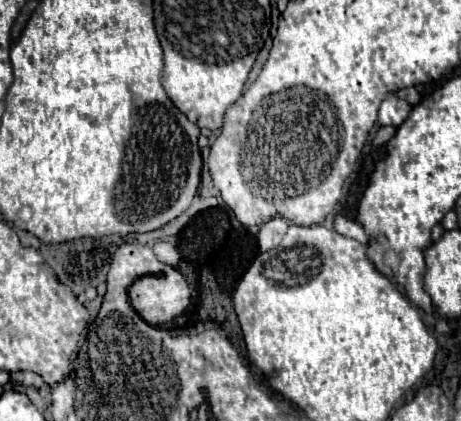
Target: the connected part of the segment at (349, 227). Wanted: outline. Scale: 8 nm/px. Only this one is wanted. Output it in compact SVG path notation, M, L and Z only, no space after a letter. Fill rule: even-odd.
M336 216L336 218L334 218L334 230L338 230L342 236L354 238L354 240L358 240L358 242L362 242L362 244L372 242L370 234L366 234L360 224L356 224L356 222L352 222L352 220L344 218L344 216Z

